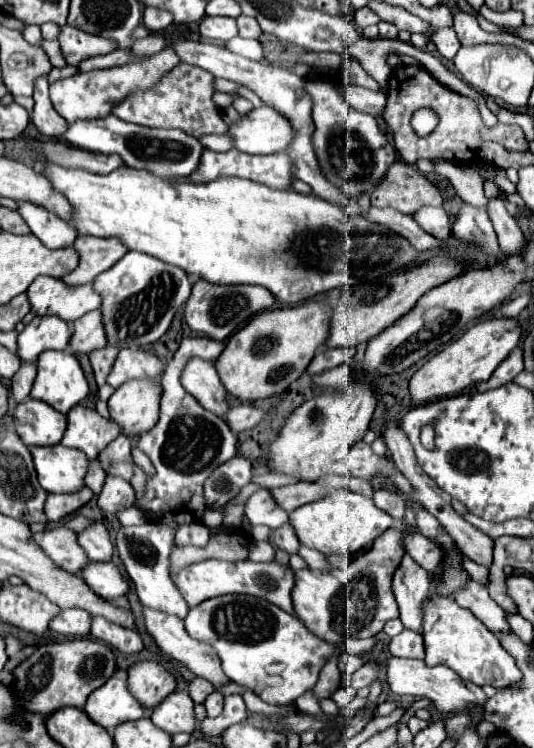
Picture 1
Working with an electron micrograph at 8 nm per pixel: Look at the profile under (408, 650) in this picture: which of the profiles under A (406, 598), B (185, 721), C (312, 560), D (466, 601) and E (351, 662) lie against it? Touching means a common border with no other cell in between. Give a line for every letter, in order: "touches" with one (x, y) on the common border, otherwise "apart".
A: touches (413, 630)
B: apart
C: apart
D: apart
E: apart

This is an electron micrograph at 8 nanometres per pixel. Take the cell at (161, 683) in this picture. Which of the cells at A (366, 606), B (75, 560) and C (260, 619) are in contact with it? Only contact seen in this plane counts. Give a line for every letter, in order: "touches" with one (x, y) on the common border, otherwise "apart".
A: apart
B: apart
C: apart

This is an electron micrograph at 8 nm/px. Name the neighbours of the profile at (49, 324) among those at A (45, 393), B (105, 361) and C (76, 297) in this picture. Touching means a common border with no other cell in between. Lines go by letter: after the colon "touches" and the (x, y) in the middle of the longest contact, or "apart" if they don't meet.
A: touches (50, 349)
B: apart
C: touches (56, 316)

